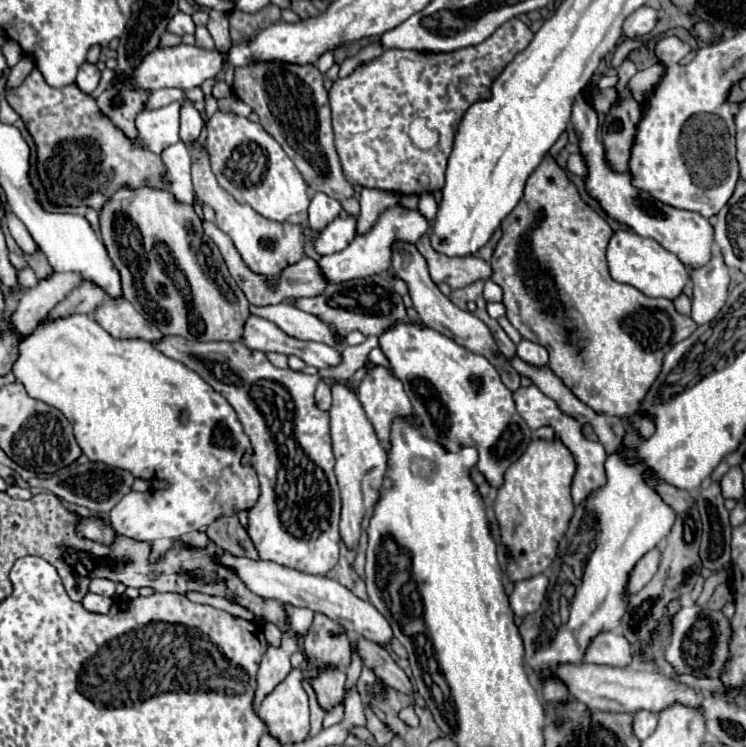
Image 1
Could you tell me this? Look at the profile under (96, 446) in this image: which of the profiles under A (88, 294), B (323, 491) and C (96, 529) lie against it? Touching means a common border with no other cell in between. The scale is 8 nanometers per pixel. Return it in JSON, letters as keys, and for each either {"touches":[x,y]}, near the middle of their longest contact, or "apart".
{"A":{"touches":[69,315]},"B":{"touches":[230,405]},"C":{"touches":[114,528]}}

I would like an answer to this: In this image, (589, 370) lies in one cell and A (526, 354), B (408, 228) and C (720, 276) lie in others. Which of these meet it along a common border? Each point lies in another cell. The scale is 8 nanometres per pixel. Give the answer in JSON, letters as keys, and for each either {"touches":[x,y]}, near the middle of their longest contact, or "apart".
{"A":{"touches":[540,345]},"B":"apart","C":{"touches":[693,320]}}

